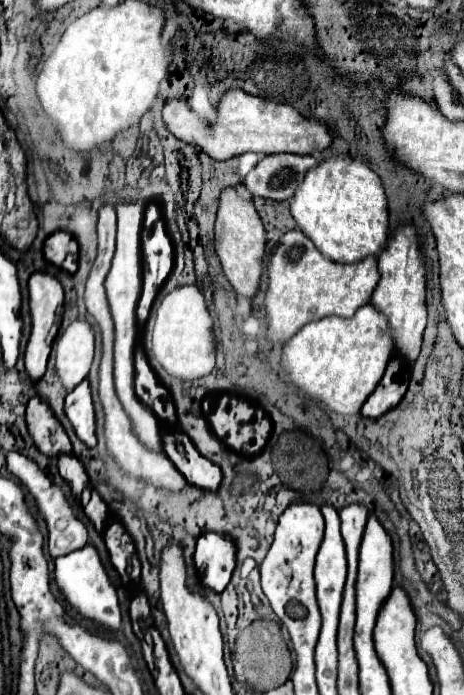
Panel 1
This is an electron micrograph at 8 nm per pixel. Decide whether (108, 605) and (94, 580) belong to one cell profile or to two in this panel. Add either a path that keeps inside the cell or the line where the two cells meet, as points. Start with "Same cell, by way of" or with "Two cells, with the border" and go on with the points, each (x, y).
Same cell, by way of (98, 601)

